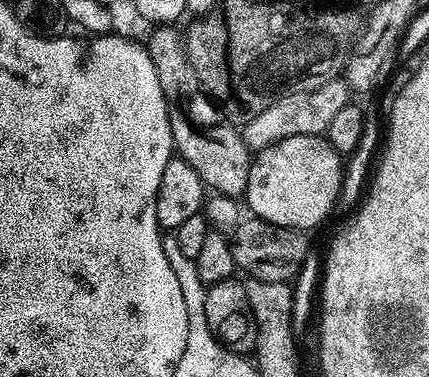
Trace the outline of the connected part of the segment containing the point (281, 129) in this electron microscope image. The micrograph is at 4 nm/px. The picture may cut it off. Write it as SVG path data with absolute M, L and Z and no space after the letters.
M337 77L326 81L313 91L302 93L290 93L274 105L262 109L258 117L254 117L249 123L243 124L242 134L244 144L248 146L249 152L264 151L270 145L282 141L286 137L302 137L303 135L324 135L328 130L330 121L342 110L342 105L350 102L350 88L348 80L344 77Z

